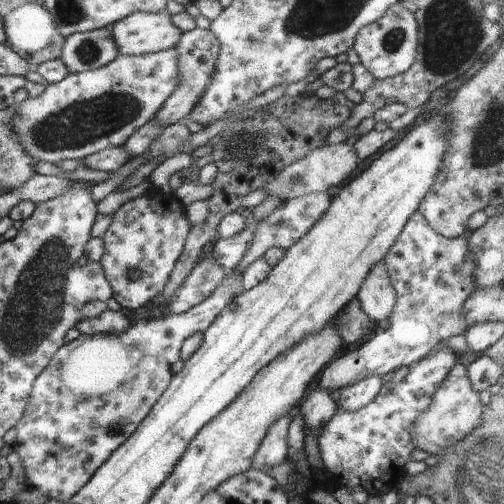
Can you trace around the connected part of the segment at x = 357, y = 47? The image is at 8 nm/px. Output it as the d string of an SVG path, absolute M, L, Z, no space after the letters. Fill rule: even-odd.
M398 1L378 19L360 29L355 36L354 50L361 63L375 79L385 79L405 73L414 64L419 43L419 24L416 17Z

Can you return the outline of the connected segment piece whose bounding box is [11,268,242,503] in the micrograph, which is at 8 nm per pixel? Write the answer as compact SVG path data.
M239 269L226 273L224 280L220 283L220 286L199 305L191 308L189 311L176 314L170 313L164 314L163 317L157 317L154 319L140 319L135 324L131 324L124 332L120 334L101 334L94 336L79 335L70 343L62 345L56 354L50 359L48 366L44 368L42 372L35 378L31 393L30 400L26 404L26 408L22 413L22 418L15 424L16 438L12 443L12 449L18 454L18 458L24 467L27 476L27 488L28 490L38 488L50 496L50 499L60 500L63 503L68 502L87 482L91 479L91 476L108 460L108 457L125 441L129 436L138 428L138 425L146 418L146 415L150 412L150 409L156 404L156 401L162 396L162 393L166 390L173 377L172 364L176 364L180 359L181 346L183 342L193 334L197 332L203 333L213 320L222 312L222 309L234 299L234 295L238 295L241 292L241 274Z

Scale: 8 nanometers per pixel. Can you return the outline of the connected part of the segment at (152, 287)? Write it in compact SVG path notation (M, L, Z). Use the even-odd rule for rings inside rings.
M151 189L146 195L136 196L126 201L112 216L112 222L102 238L104 252L100 263L106 280L112 287L114 300L128 310L136 310L163 292L172 269L182 254L192 224L186 216L186 208L174 193L164 194L156 189ZM130 270L137 270L135 278L130 278L128 274Z

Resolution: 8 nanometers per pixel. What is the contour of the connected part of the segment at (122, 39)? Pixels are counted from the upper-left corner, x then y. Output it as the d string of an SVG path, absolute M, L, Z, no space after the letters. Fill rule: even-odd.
M167 10L162 13L137 12L110 26L120 57L152 54L175 48L183 33L171 20Z

